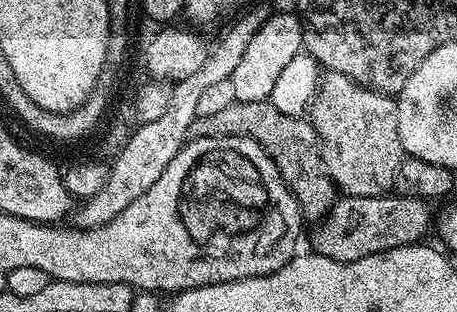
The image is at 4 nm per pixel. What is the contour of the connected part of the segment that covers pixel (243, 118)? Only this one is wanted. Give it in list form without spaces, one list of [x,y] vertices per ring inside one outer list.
[[[235,100],[229,106],[217,110],[217,114],[196,116],[191,123],[191,136],[253,138],[253,142],[260,144],[265,154],[273,158],[279,177],[285,182],[285,186],[291,191],[295,201],[299,203],[299,210],[304,221],[321,221],[335,204],[337,189],[323,164],[319,136],[311,125],[310,119],[281,114],[281,110],[277,110],[277,106],[273,106],[270,100],[261,102]]]

